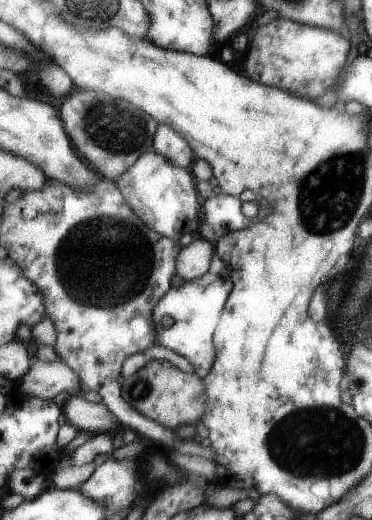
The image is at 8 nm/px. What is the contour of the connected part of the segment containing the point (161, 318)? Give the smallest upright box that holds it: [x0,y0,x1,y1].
[153,251,234,378]

